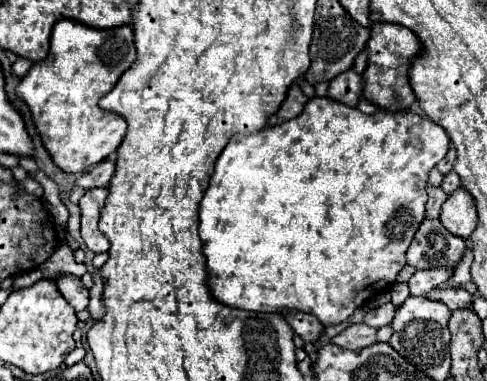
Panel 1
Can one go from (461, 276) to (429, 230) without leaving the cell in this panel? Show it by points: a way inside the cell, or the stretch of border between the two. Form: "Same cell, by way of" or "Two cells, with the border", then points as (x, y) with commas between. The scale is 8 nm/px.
Two cells, with the border (455, 268), (455, 266), (458, 264), (458, 261), (462, 259), (462, 255), (464, 254), (464, 251), (466, 251), (467, 246), (469, 244)

